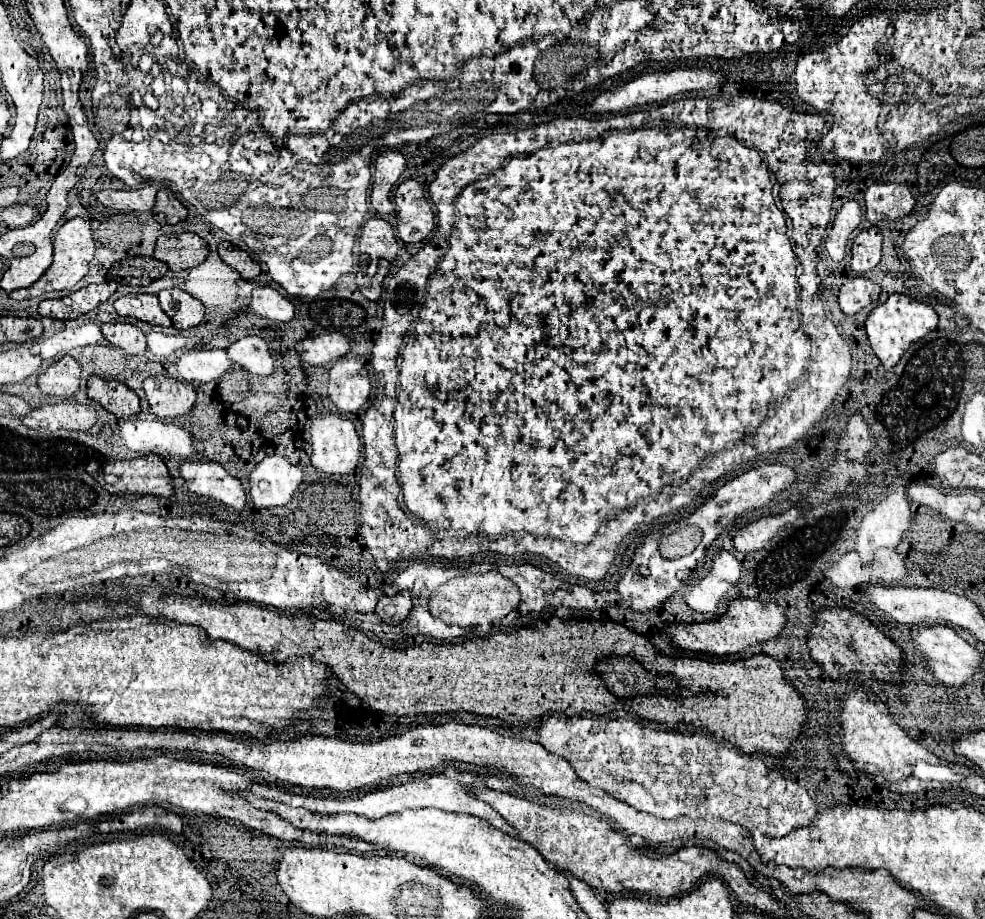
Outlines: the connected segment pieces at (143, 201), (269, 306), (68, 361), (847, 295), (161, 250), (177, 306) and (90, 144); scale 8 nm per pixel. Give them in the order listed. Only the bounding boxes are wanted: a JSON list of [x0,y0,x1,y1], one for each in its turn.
[[98,185,156,211],[250,287,294,321],[36,355,80,397],[838,277,880,315],[154,233,208,271],[158,289,204,329],[70,139,98,169]]

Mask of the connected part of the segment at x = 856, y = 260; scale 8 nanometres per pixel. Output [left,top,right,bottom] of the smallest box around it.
[852,225,882,275]

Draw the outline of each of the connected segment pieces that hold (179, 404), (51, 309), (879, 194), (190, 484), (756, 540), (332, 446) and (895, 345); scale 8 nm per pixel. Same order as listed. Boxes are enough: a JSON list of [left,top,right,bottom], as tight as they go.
[[144,375,196,417],[38,283,116,319],[864,183,916,223],[178,461,246,511],[732,508,799,553],[306,413,362,477],[866,293,938,367]]

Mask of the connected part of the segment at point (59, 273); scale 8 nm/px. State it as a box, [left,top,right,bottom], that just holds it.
[26,217,94,295]

